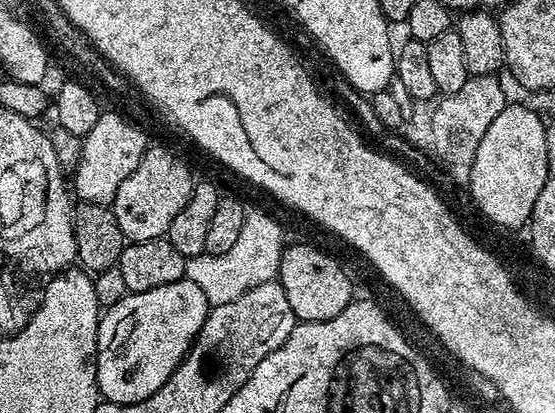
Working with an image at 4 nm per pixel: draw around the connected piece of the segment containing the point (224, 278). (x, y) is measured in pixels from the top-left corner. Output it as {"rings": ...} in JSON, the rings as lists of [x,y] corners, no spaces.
{"rings":[[[248,210],[235,242],[222,252],[187,257],[184,275],[202,286],[202,294],[206,294],[209,305],[225,304],[241,296],[247,288],[277,279],[285,247],[284,232],[275,218],[264,212]]]}

